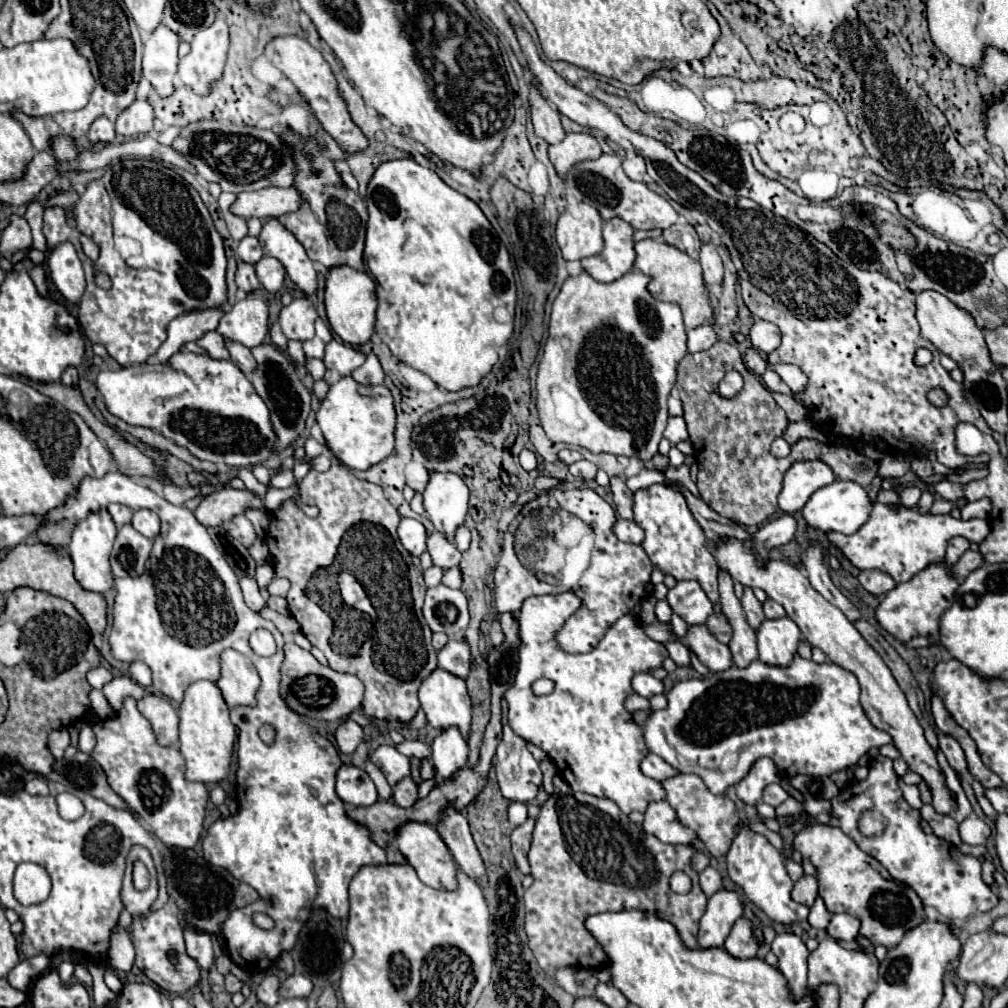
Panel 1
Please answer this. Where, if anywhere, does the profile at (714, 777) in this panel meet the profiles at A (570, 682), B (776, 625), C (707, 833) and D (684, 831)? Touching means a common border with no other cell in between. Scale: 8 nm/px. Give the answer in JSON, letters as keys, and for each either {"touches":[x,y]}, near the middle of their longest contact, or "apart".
{"A":{"touches":[644,739]},"B":{"touches":[777,665]},"C":{"touches":[703,781]},"D":"apart"}

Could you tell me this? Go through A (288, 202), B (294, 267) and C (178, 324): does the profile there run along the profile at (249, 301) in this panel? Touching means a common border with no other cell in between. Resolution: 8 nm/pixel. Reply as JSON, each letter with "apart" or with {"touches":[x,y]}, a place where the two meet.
{"A":"apart","B":"apart","C":{"touches":[221,318]}}

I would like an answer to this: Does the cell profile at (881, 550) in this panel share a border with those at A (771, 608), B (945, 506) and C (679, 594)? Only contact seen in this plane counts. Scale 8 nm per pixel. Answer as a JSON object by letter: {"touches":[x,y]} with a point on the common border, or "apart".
{"A":"apart","B":{"touches":[938,513]},"C":"apart"}

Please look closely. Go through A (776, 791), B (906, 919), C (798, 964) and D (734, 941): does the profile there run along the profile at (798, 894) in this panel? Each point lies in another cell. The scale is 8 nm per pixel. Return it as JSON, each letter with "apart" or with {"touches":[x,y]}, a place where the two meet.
{"A":"apart","B":{"touches":[817,884]},"C":"apart","D":"apart"}

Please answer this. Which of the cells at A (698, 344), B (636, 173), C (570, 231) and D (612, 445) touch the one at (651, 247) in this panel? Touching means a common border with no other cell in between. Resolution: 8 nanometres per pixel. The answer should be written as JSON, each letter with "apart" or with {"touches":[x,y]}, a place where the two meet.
{"A":{"touches":[701,325]},"B":"apart","C":"apart","D":{"touches":[661,299]}}

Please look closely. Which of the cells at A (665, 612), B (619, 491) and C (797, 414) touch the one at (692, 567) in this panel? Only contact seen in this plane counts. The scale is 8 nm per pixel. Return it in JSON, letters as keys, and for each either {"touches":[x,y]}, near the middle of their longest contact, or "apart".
{"A":"apart","B":{"touches":[632,506]},"C":"apart"}

